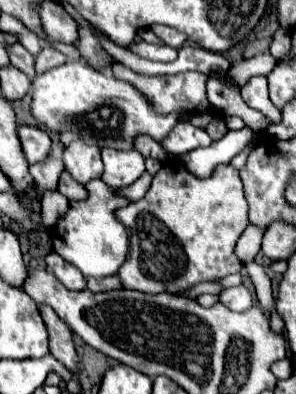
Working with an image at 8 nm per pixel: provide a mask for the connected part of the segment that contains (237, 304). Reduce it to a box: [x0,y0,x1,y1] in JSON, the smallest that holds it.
[218,285,252,311]

